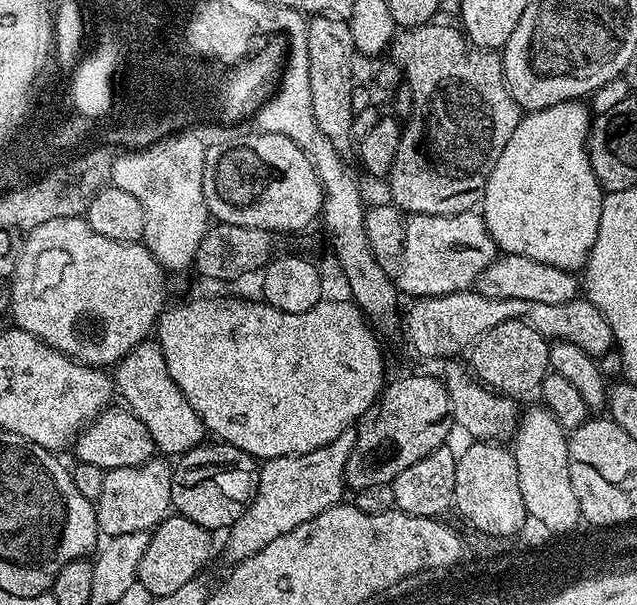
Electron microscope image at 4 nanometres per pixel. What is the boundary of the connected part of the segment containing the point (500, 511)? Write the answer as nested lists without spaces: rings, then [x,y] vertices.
[[[474,441],[469,445],[458,455],[453,510],[458,510],[473,530],[484,530],[509,540],[522,531],[526,517],[513,450],[498,441]]]

